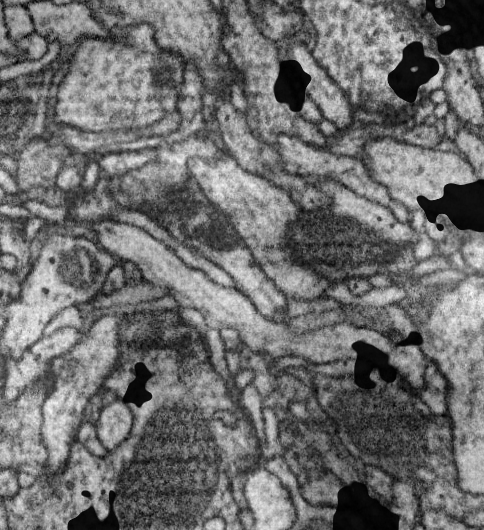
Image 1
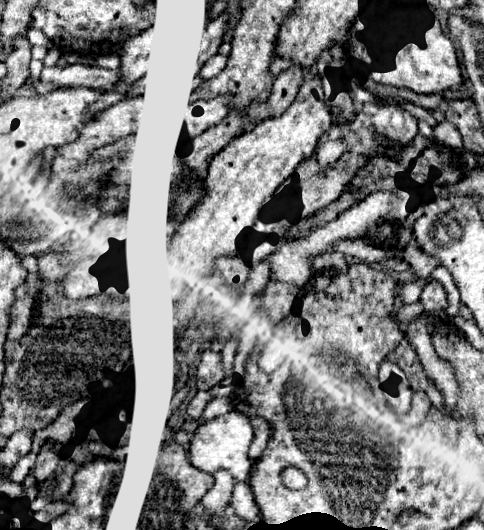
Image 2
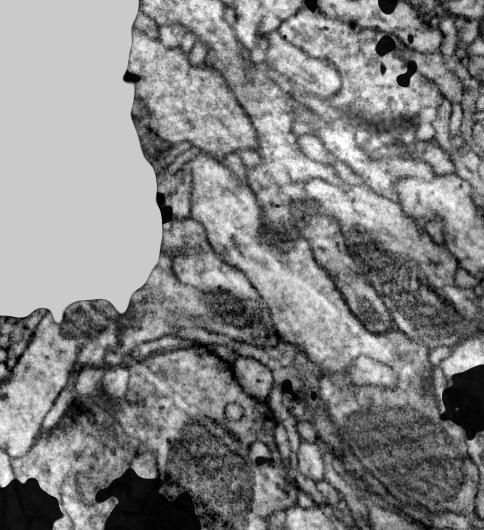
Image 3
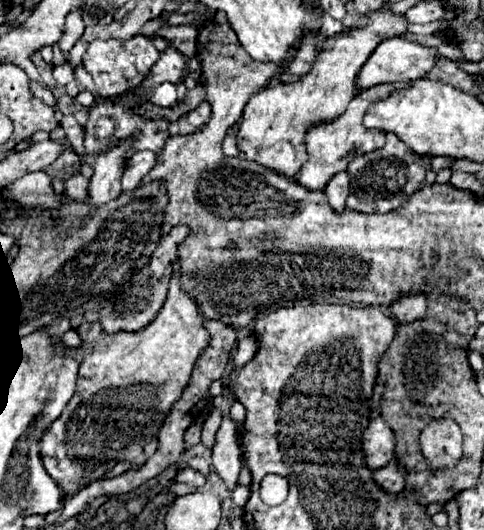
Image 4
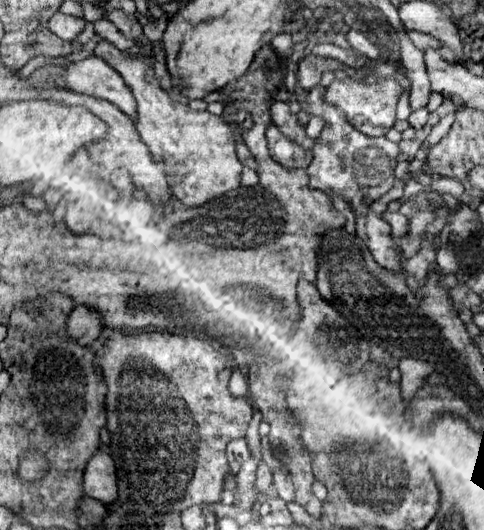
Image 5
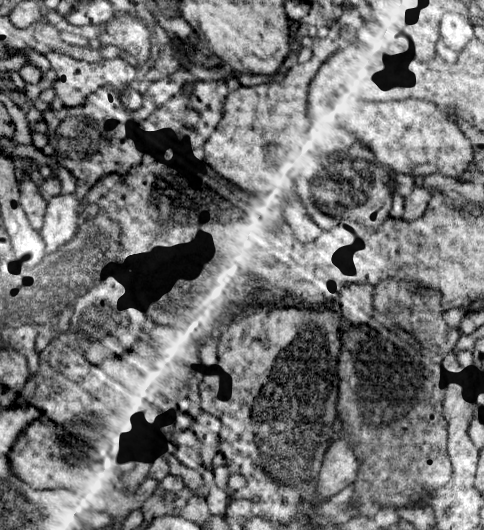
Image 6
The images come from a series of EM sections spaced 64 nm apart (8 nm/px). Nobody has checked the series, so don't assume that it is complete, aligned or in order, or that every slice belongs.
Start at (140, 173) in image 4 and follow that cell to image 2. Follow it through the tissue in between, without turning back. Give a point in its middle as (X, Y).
(137, 89)

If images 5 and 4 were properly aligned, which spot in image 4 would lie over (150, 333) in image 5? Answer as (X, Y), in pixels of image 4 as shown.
(333, 303)

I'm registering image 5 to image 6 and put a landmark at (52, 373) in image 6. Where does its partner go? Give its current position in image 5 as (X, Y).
(385, 407)

